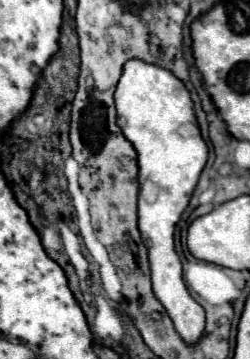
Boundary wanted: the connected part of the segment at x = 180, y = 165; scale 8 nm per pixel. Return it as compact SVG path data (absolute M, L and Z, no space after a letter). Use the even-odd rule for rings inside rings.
M130 59L124 65L116 87L118 127L134 145L140 167L138 195L138 229L148 249L152 271L152 289L174 321L178 335L186 343L196 343L204 331L204 309L188 293L182 279L182 263L174 249L174 227L188 207L198 177L208 159L208 147L200 135L192 109L190 91L184 83L160 65L142 59Z

